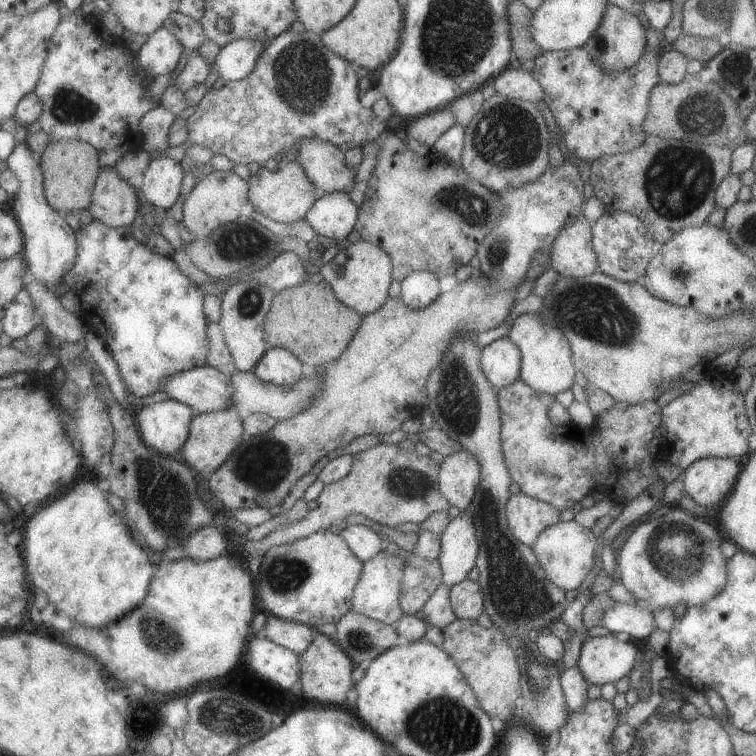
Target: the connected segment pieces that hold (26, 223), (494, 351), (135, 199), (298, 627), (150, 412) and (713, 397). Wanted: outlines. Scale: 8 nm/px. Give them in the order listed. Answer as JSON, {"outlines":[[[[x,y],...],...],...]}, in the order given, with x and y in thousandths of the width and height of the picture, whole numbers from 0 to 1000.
{"outlines":[[[[34,184],[25,188],[20,201],[11,210],[11,220],[30,238],[30,249],[25,251],[22,267],[20,267],[20,286],[30,296],[30,311],[34,317],[36,333],[30,336],[40,352],[44,368],[60,374],[71,385],[83,376],[85,365],[97,354],[103,339],[103,319],[101,306],[89,296],[89,291],[70,276],[61,262],[60,233],[57,222],[38,196]]],[[[673,447],[652,450],[639,460],[636,484],[639,497],[647,503],[655,517],[680,508],[687,501],[687,481],[690,471]]],[[[139,221],[131,233],[118,278],[123,290],[142,296],[144,302],[165,302],[175,299],[188,275],[181,251],[160,235],[152,221]]],[[[354,813],[349,831],[353,843],[377,857],[384,857],[394,866],[410,857],[421,836],[407,825],[370,819],[364,813]]],[[[229,526],[189,537],[183,548],[189,582],[221,603],[242,597],[251,581],[255,541]]],[[[948,495],[943,500],[931,497],[925,505],[919,505],[914,516],[906,520],[898,520],[881,537],[873,540],[874,556],[873,562],[880,579],[880,590],[885,590],[882,615],[892,615],[905,622],[919,608],[948,603],[970,604],[981,610],[992,598],[988,590],[988,582],[993,573],[984,532],[983,519],[978,519],[971,511],[970,501],[948,503]]]]}

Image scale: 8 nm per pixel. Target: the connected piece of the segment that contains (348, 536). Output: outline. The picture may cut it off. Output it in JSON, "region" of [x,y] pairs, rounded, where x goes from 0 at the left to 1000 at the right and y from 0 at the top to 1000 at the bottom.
{"region":[[[459,692],[454,697],[451,709],[462,718],[470,734],[480,743],[501,735],[509,726],[509,717],[504,709],[487,696]]]}

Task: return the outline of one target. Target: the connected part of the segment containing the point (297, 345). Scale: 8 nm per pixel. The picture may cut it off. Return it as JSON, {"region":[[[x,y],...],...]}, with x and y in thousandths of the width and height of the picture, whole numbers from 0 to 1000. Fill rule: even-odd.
{"region":[[[406,370],[362,392],[362,406],[352,418],[353,439],[360,455],[390,467],[401,480],[418,489],[429,488],[463,460],[479,431],[480,418],[448,397],[442,381],[430,370]]]}

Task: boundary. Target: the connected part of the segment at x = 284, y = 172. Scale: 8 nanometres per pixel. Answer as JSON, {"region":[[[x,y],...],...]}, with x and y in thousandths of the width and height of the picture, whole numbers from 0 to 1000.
{"region":[[[372,209],[368,216],[366,225],[356,225],[348,220],[331,235],[329,271],[348,286],[368,295],[389,295],[405,290],[419,266],[419,246],[411,241],[396,212]]]}

